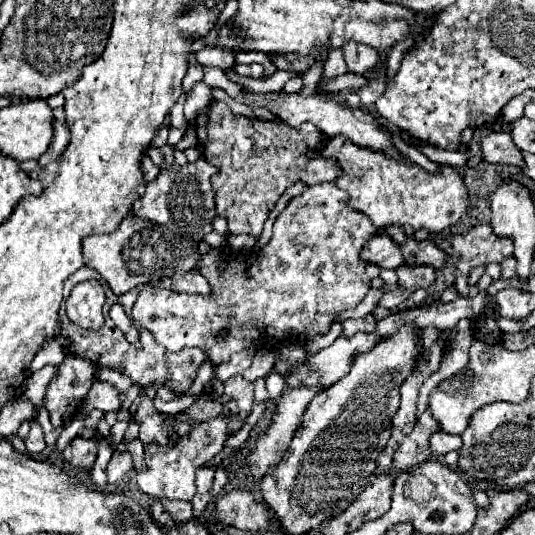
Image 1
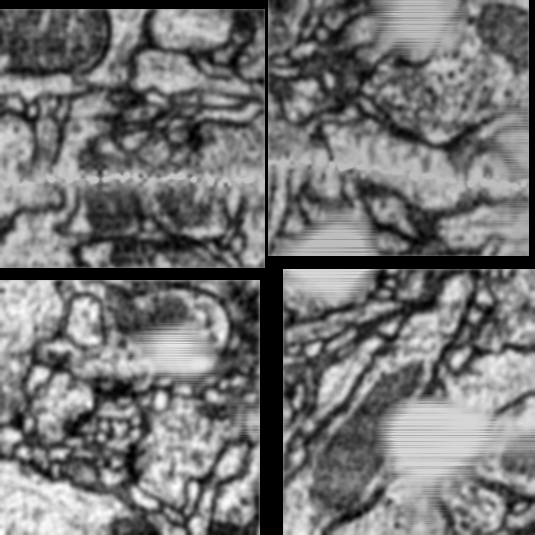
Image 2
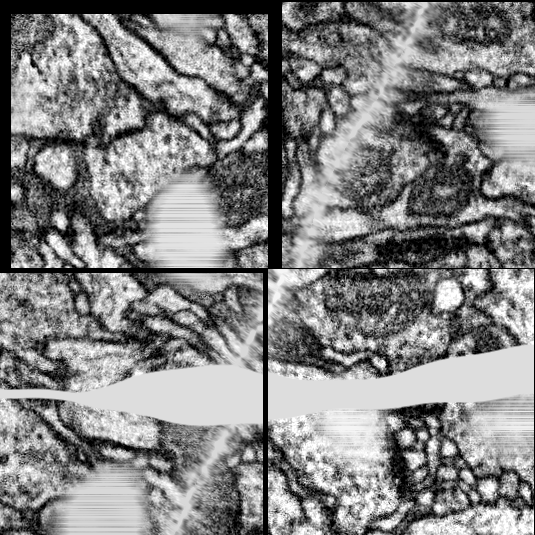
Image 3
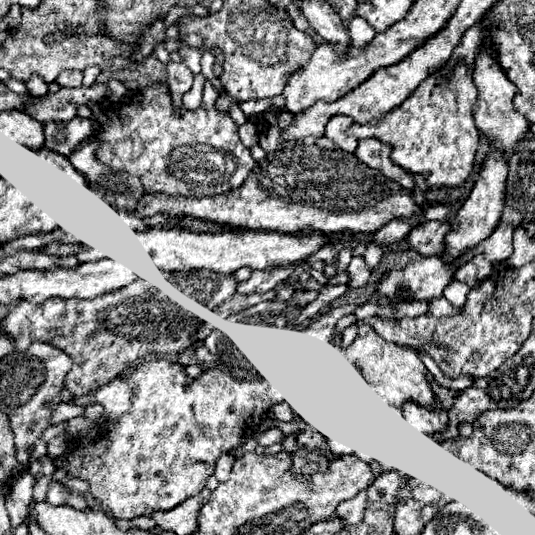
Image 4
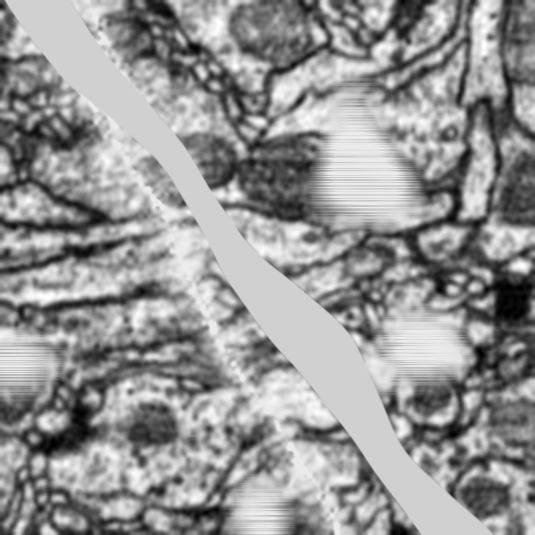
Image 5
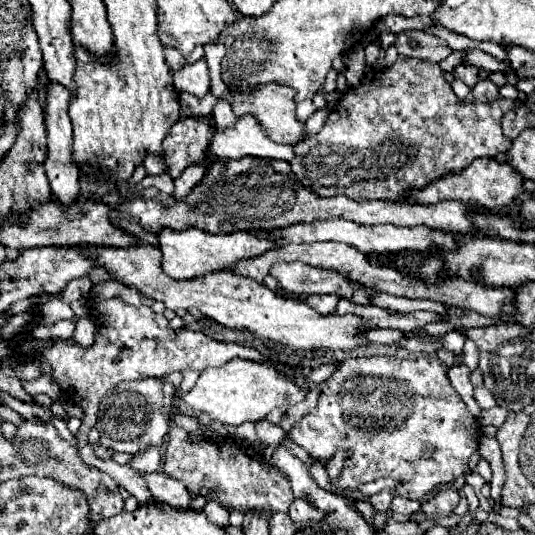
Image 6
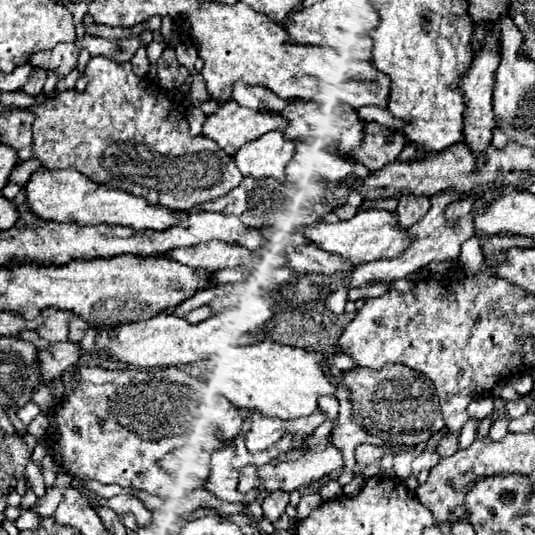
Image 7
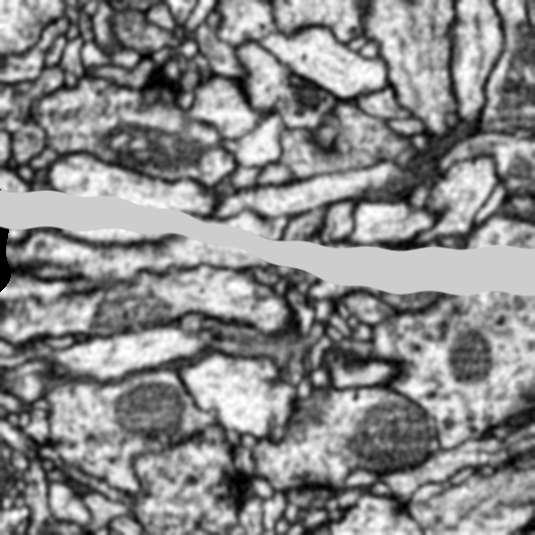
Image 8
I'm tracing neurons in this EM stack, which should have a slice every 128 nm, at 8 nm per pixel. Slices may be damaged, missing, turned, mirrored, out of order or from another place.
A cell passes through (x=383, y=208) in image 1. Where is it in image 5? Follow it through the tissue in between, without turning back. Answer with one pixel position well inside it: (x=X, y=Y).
(x=424, y=121)

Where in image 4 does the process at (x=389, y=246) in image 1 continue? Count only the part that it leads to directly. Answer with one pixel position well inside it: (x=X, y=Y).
(x=428, y=239)

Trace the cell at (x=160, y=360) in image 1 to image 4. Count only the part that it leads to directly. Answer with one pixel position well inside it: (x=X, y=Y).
(x=114, y=331)

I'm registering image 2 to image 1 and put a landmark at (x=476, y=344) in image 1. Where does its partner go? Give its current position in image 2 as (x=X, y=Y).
(x=499, y=345)

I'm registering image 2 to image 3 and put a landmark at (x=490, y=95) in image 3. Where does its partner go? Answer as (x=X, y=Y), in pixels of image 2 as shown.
(x=42, y=114)

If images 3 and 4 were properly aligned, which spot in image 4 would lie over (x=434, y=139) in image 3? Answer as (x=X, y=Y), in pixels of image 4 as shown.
(x=117, y=138)

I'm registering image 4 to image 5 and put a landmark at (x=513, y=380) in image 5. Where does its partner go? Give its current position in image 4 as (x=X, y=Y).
(x=502, y=397)

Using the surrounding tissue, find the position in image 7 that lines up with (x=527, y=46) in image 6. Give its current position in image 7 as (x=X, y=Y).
(x=4, y=54)

